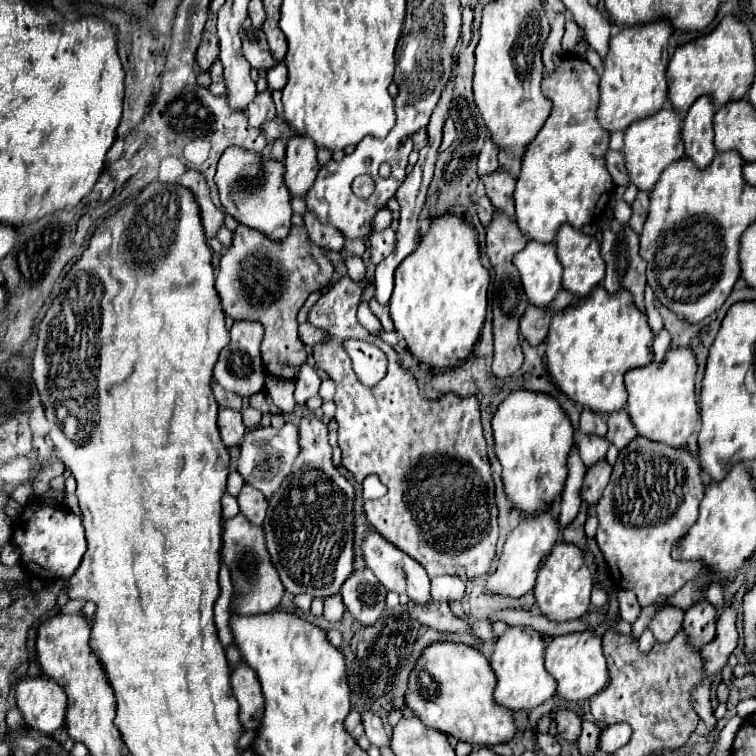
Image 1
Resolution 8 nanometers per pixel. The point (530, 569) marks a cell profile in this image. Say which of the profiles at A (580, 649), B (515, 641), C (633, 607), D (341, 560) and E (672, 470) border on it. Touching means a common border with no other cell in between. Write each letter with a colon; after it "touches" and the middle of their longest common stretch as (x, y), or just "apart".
A: apart
B: apart
C: apart
D: apart
E: apart

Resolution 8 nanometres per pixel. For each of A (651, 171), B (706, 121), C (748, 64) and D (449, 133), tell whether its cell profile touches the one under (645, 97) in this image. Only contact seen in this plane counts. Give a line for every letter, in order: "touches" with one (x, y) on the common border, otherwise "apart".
A: touches (643, 119)
B: apart
C: touches (666, 77)
D: apart

